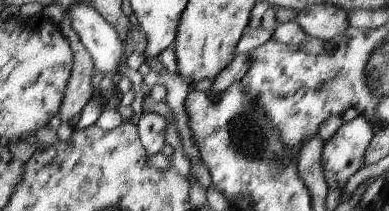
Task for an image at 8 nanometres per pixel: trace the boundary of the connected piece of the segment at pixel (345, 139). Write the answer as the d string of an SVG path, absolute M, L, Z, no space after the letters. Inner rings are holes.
M360 114L343 124L324 142L321 164L329 190L342 192L345 184L366 164L373 128Z

